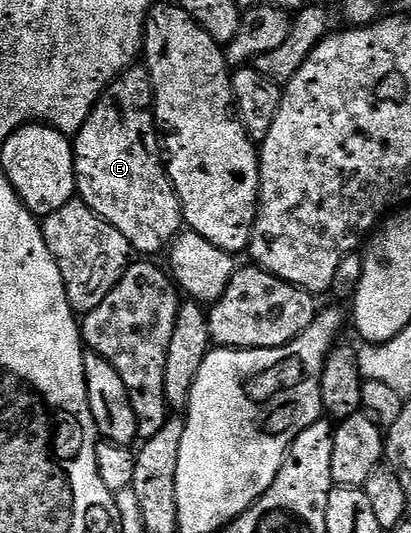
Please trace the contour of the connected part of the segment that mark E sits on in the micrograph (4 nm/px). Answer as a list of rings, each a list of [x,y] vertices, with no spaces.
[[[133,64],[104,89],[104,95],[97,100],[96,107],[75,135],[73,143],[79,199],[100,218],[118,228],[133,251],[144,252],[146,256],[152,256],[152,253],[161,249],[162,252],[183,227],[180,198],[169,180],[162,146],[158,144],[160,136],[151,105],[152,81],[148,71],[143,65]]]

